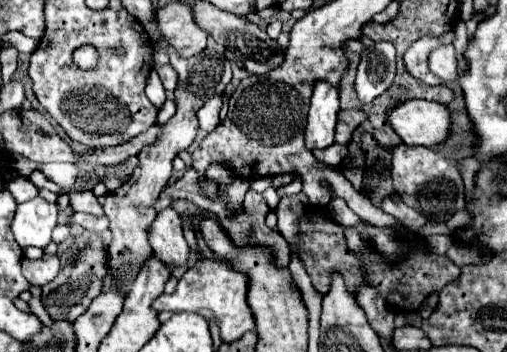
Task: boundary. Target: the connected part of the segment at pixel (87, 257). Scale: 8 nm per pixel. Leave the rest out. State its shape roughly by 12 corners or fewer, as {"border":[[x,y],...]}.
{"border":[[94,237],[76,263],[42,287],[54,321],[74,323],[100,295],[104,245]]}

